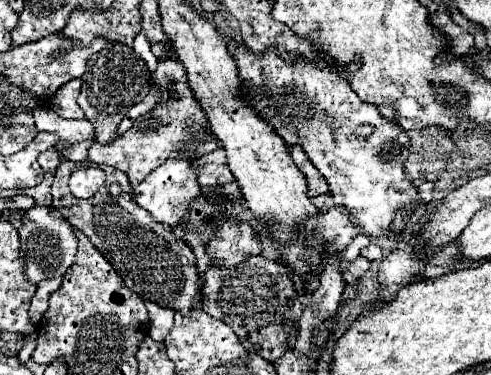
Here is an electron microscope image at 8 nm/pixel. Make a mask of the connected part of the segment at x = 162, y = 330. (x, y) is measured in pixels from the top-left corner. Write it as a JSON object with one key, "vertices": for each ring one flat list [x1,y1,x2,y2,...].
{"vertices":[[146,301,146,309,150,313,150,329,148,329,148,335,154,339,154,341,164,341,172,329,172,317,174,317,174,311,172,309,164,309,160,305,154,305,150,301]]}

